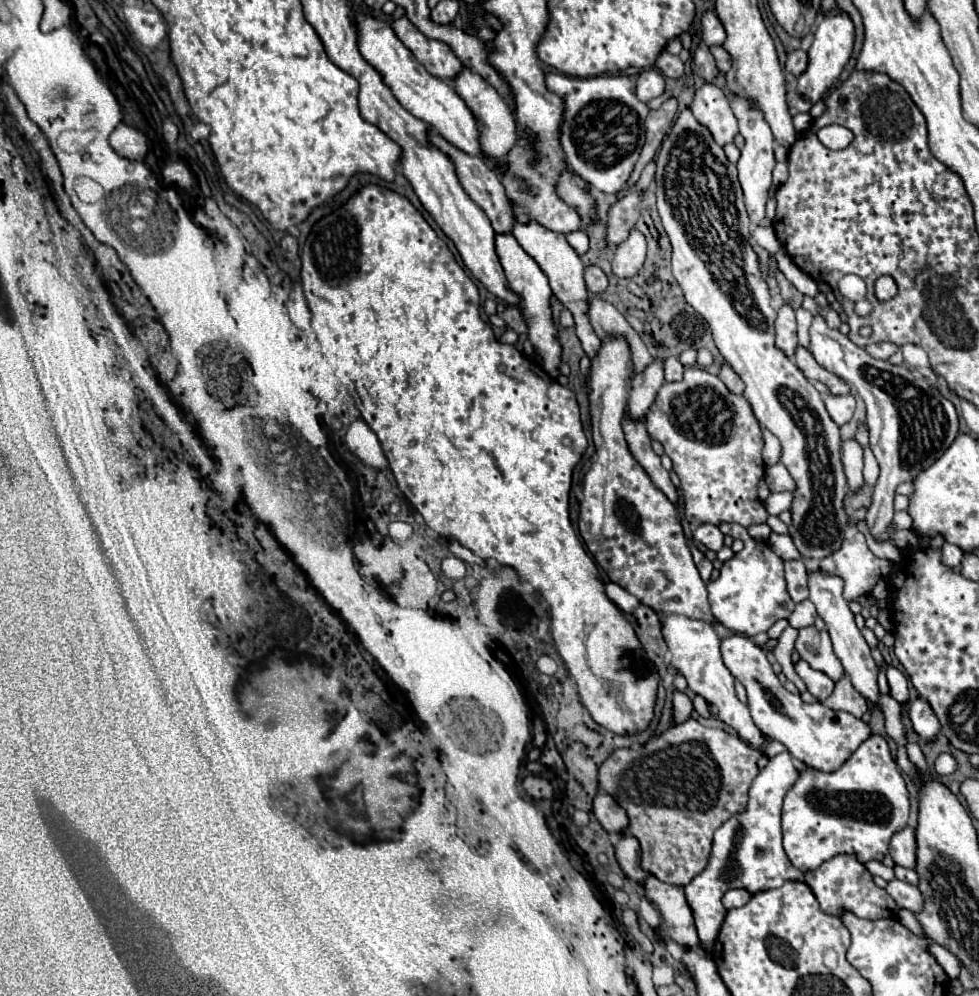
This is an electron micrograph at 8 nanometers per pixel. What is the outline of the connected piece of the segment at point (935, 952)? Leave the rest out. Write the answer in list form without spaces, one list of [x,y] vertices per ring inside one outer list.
[[[931,943],[929,953],[943,965],[943,969],[945,969],[947,975],[949,975],[949,979],[959,979],[961,965],[959,965],[957,957],[955,957],[951,951],[947,951],[945,947],[941,947],[941,945],[937,945],[937,943]]]

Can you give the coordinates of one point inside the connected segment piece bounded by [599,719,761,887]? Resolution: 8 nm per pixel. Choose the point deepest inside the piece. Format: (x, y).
(676, 793)

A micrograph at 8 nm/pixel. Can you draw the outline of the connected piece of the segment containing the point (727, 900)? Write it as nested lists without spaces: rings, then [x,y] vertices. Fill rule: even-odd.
[[[729,889],[723,897],[723,905],[727,909],[733,909],[733,907],[745,905],[749,899],[751,899],[751,893],[747,889]]]

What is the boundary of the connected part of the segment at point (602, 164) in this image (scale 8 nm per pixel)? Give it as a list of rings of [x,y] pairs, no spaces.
[[[549,73],[545,77],[547,89],[563,99],[561,149],[569,167],[583,177],[591,187],[603,193],[617,193],[643,147],[643,121],[649,107],[635,97],[635,83],[627,75],[599,75],[589,79],[567,77],[563,73]]]

